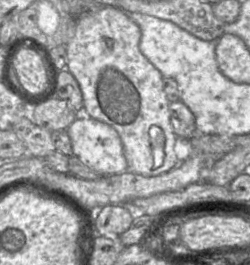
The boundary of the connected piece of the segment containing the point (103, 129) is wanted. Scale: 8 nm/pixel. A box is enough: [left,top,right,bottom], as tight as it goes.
[66,114,129,176]

